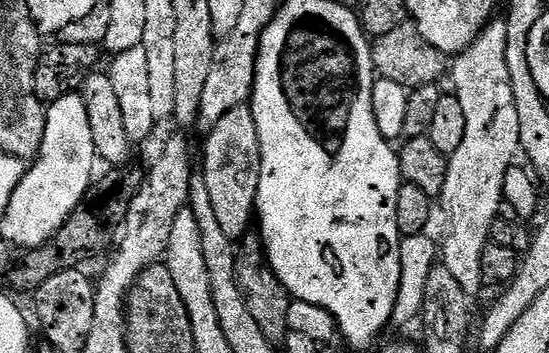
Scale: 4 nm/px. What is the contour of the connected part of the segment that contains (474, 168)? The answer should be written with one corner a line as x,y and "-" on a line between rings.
491,19
490,23
482,29
481,34
462,52
457,53
452,60
452,76
454,72
454,88
452,88
452,92
453,95
457,96
460,107
464,110
464,142
460,142
460,150
456,150
456,154
448,157
446,166
446,181
444,182
444,190
440,197
442,212
446,215
446,237
440,240
440,260
441,263
448,266
448,270
456,278
456,282
460,282
461,289
467,292
471,298
477,297
478,291
483,291
484,285
482,283
482,275
480,274
480,258
484,258
484,246
491,243
490,227
492,226
492,222
498,219
498,208
503,201
504,178
508,174
508,170
515,167
516,160
514,160
514,155
517,157
520,152
520,114
516,114
516,98
512,94
512,78
508,74
508,54
506,53
508,50
508,26
505,19
498,19

